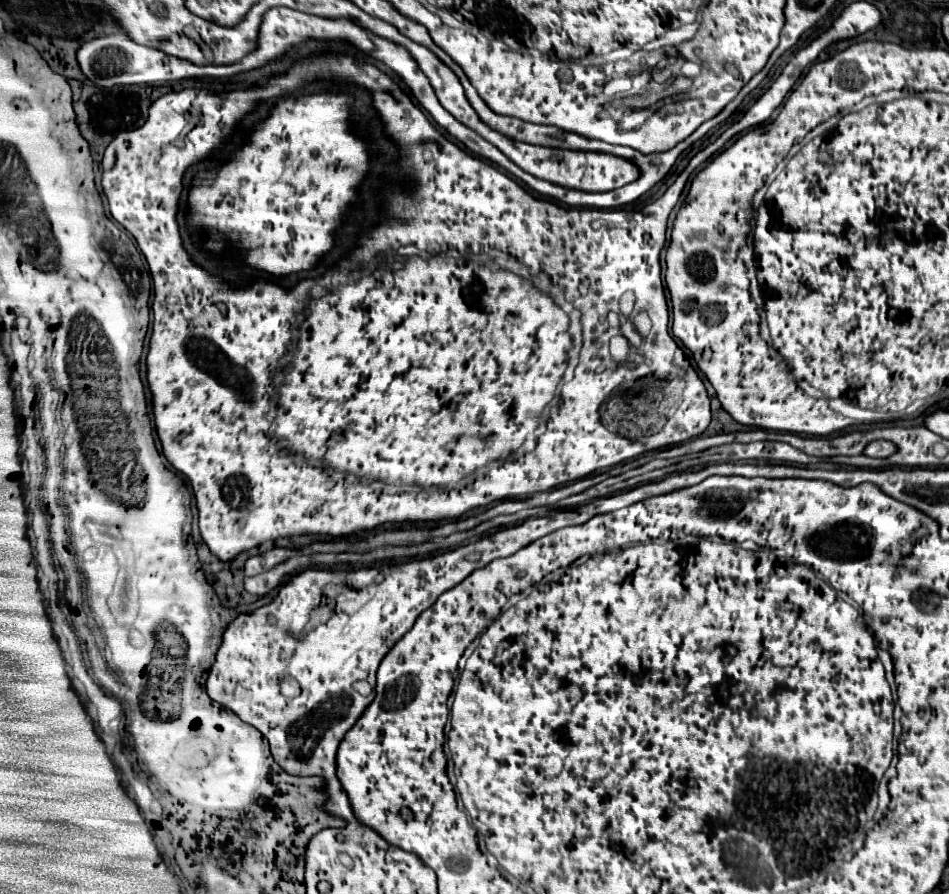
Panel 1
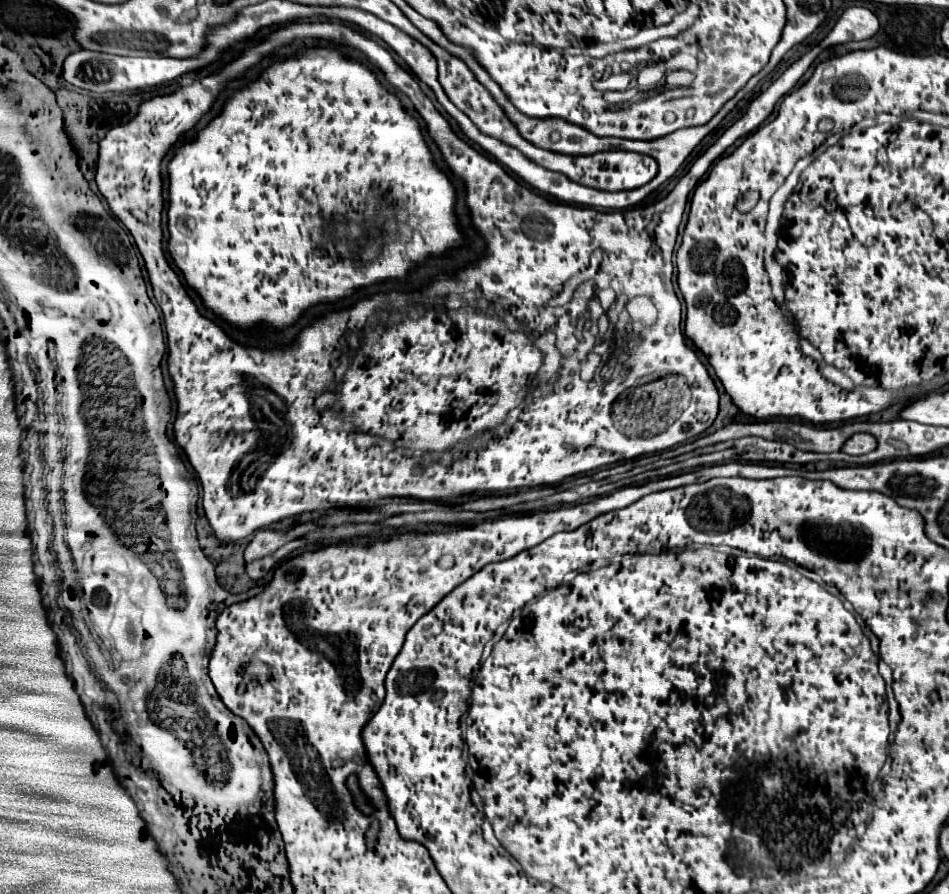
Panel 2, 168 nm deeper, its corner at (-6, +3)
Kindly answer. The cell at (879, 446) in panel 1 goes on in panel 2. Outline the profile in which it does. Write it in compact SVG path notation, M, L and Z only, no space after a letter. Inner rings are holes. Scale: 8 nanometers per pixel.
M860 432L860 434L854 434L852 438L848 438L846 446L842 446L840 450L846 454L866 454L866 452L872 452L874 448L876 448L874 436Z

